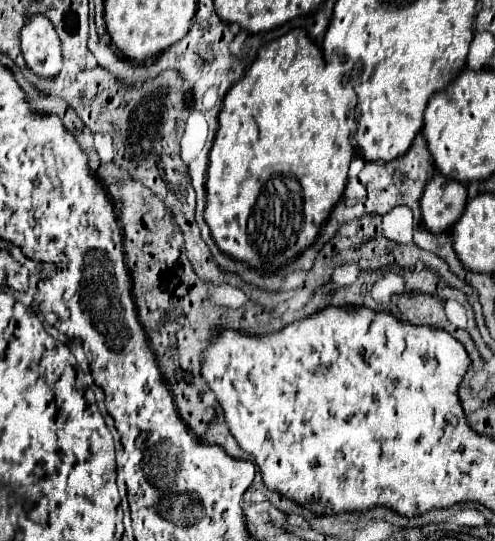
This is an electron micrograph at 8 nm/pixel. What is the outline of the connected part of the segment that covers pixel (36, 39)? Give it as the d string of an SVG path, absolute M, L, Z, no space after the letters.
M31 17L21 31L21 49L27 67L43 79L53 79L61 71L61 41L55 27L43 17Z

